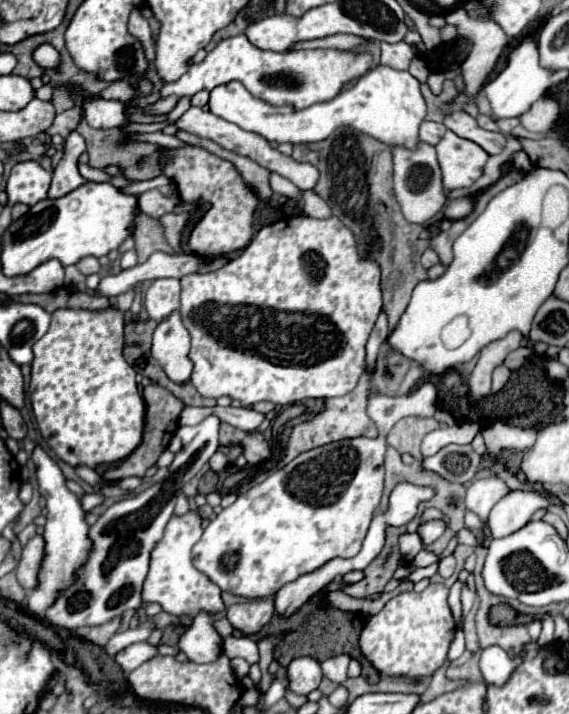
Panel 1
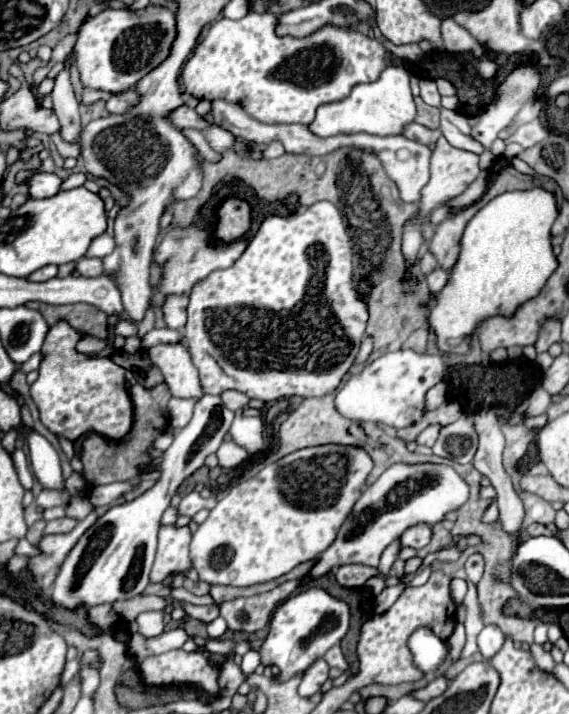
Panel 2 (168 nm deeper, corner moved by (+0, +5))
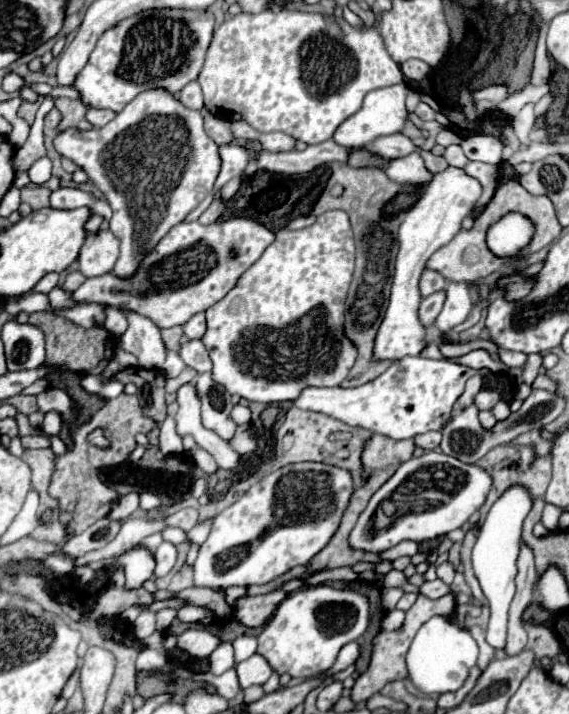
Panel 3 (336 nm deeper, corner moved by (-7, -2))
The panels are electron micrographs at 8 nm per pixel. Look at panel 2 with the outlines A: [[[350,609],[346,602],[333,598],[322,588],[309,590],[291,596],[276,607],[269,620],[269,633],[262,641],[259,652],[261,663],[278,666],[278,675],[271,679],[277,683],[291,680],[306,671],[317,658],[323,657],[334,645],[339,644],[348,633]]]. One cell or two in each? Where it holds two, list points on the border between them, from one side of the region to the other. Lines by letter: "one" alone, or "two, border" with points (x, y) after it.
A: one

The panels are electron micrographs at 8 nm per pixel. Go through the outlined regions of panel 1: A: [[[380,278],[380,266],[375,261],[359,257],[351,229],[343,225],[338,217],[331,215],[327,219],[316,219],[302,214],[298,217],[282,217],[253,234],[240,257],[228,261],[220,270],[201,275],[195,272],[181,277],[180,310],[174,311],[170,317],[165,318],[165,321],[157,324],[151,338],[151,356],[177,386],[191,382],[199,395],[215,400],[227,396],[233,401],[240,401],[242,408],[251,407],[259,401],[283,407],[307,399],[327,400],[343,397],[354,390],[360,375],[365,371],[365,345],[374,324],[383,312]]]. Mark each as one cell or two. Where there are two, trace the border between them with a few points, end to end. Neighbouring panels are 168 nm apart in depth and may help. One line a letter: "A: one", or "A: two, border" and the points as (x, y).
A: two, border (179, 311), (181, 322), (190, 337), (188, 356), (192, 362), (191, 381)

